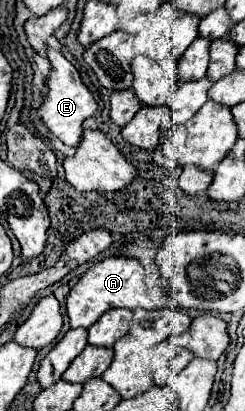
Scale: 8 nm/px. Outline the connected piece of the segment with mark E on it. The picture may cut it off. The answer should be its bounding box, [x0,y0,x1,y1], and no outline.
[38,48,98,146]

